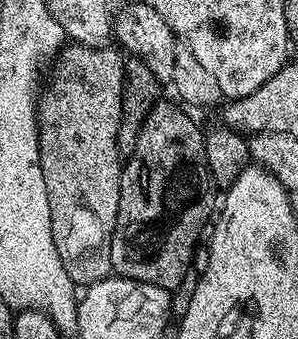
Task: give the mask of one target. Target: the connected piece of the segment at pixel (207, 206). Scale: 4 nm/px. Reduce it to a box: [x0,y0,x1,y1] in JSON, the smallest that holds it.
[109,99,219,291]

